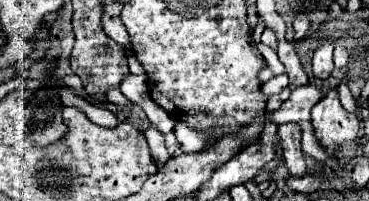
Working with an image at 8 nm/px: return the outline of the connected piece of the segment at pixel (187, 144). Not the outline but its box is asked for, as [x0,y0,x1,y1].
[175,120,211,152]

